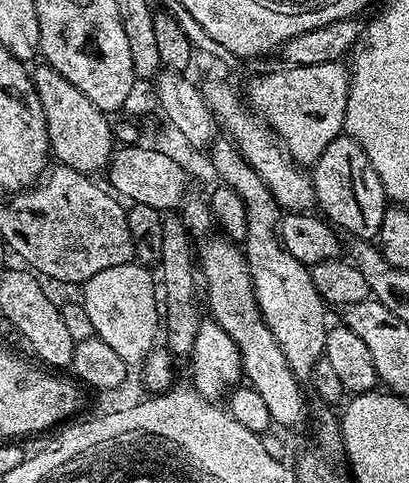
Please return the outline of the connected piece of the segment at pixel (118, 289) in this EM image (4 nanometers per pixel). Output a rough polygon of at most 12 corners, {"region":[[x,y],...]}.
{"region":[[141,263],[88,278],[94,336],[128,363],[156,345],[160,297]]}

